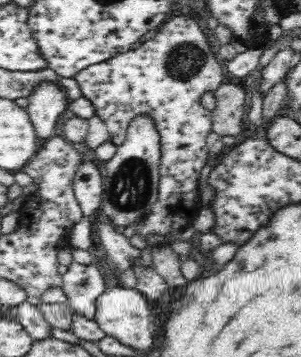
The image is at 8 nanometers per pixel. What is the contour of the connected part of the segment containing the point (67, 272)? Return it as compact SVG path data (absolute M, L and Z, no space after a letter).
M71 262L62 270L62 289L68 295L66 303L72 312L76 311L88 318L95 316L95 300L106 288L104 276L94 264Z

